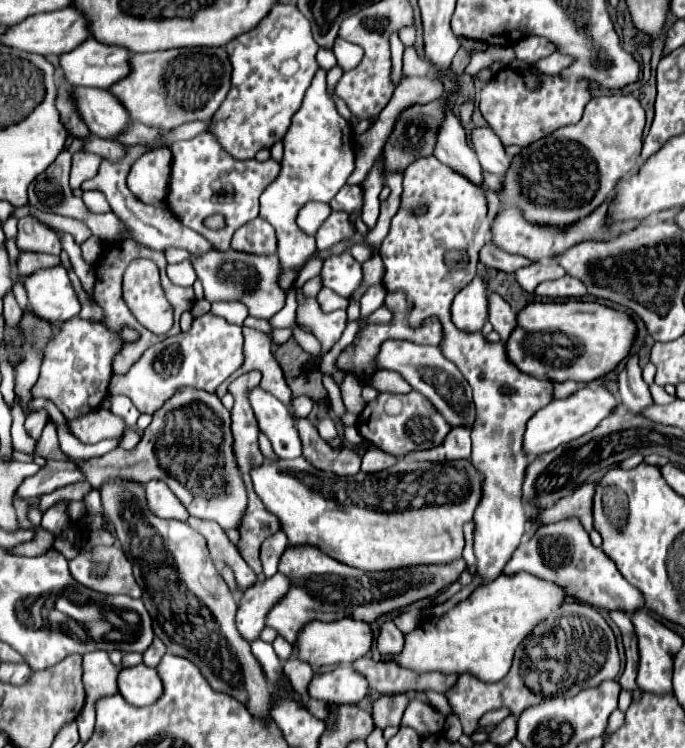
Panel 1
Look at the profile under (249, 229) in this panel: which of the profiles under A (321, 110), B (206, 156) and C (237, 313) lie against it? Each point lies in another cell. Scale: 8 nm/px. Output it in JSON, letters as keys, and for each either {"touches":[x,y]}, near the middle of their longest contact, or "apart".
{"A":{"touches":[273,229]},"B":{"touches":[239,228]},"C":"apart"}

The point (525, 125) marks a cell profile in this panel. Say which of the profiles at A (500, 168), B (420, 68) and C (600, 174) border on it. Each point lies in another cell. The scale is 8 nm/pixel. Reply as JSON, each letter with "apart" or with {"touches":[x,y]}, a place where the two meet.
{"A":{"touches":[497,136]},"B":"apart","C":{"touches":[561,126]}}

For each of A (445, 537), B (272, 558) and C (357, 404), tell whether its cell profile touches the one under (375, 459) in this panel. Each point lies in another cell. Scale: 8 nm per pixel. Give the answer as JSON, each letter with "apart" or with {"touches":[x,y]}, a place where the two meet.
{"A":{"touches":[379,471]},"B":"apart","C":"apart"}

